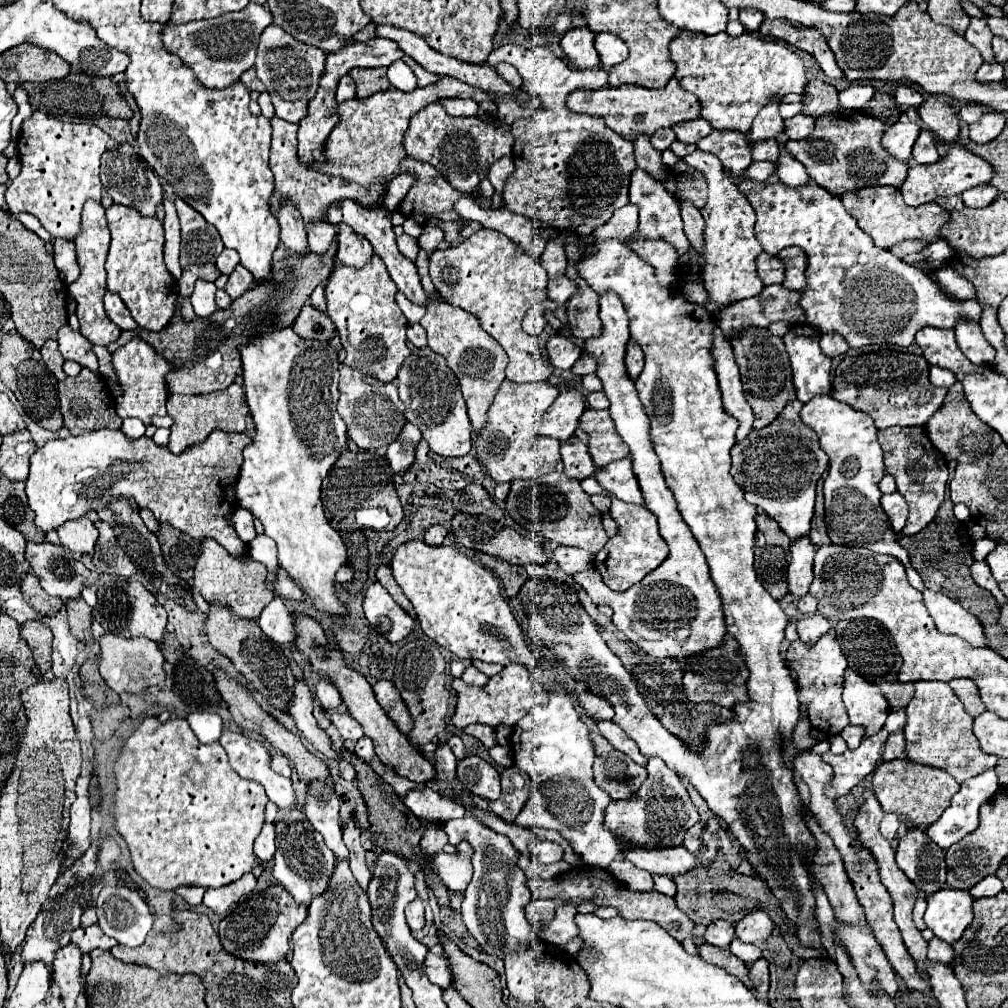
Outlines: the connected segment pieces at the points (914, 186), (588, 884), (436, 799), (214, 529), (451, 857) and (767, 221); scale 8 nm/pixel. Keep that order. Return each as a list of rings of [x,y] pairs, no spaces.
[[[951,146],[949,154],[941,158],[935,164],[915,164],[911,170],[907,170],[907,178],[901,186],[901,194],[907,206],[921,206],[925,202],[931,202],[939,196],[959,196],[967,188],[975,188],[981,184],[987,184],[993,178],[993,168],[979,156],[971,154],[969,150],[963,150],[959,146]]]
[[[575,866],[573,870],[561,874],[555,880],[527,880],[527,886],[531,890],[533,900],[543,900],[543,898],[559,898],[561,902],[575,902],[579,904],[581,900],[593,900],[599,906],[617,906],[621,910],[621,916],[627,920],[635,920],[635,918],[643,918],[643,920],[653,920],[657,922],[661,928],[665,928],[673,938],[677,938],[679,942],[685,938],[693,938],[693,928],[695,922],[691,922],[687,918],[685,912],[681,912],[675,906],[675,900],[669,896],[663,896],[659,892],[633,892],[629,888],[625,888],[623,884],[619,884],[617,880],[611,878],[611,874],[607,874],[603,868],[591,868],[591,866]]]
[[[431,788],[425,790],[411,790],[405,796],[405,806],[419,818],[423,820],[437,820],[437,822],[447,822],[451,818],[463,818],[467,810],[459,806],[459,802],[451,802],[445,794],[439,794]]]
[[[95,430],[79,436],[49,440],[31,456],[31,472],[27,478],[27,498],[29,508],[35,512],[35,526],[47,534],[49,530],[57,530],[67,520],[81,518],[91,510],[97,512],[109,506],[113,500],[127,498],[135,500],[139,508],[149,508],[157,522],[167,522],[197,542],[211,538],[235,558],[243,558],[247,554],[247,544],[235,534],[229,518],[239,508],[235,498],[235,482],[239,480],[239,470],[243,464],[241,452],[249,444],[251,438],[245,432],[227,434],[225,430],[213,430],[203,442],[183,450],[183,454],[173,454],[169,448],[155,444],[149,436],[131,440],[121,430]]]
[[[461,842],[457,850],[459,850],[457,854],[439,852],[431,856],[427,862],[427,872],[435,874],[451,892],[465,890],[473,874],[473,868],[471,868],[473,848],[469,846],[469,842]]]
[[[777,182],[773,186],[763,186],[749,192],[747,200],[755,208],[755,236],[765,252],[777,254],[787,246],[799,246],[807,254],[807,286],[803,288],[803,292],[799,292],[799,306],[803,306],[805,320],[823,334],[837,332],[847,340],[851,348],[861,348],[867,344],[909,346],[915,340],[919,328],[955,328],[959,320],[979,322],[981,306],[975,300],[957,302],[947,298],[923,270],[899,260],[889,250],[873,246],[871,236],[857,226],[857,220],[847,214],[841,200],[829,190],[823,190],[823,186],[805,184],[799,188],[791,188]]]

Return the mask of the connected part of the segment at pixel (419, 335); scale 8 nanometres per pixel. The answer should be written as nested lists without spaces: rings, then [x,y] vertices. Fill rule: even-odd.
[[[411,324],[407,330],[407,338],[415,344],[415,346],[425,346],[425,330],[421,324]]]

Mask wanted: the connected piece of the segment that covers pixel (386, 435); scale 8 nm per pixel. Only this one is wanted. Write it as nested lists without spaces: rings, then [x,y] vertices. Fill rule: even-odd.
[[[345,364],[339,366],[341,380],[339,380],[339,402],[337,402],[337,412],[347,424],[347,434],[349,438],[361,448],[375,452],[379,448],[389,446],[397,434],[401,434],[405,426],[405,416],[403,416],[403,402],[397,394],[397,386],[393,382],[385,384],[379,382],[371,376],[359,374],[359,370],[349,368]]]

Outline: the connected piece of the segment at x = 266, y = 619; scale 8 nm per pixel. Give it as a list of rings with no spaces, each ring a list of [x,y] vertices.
[[[273,598],[273,602],[261,612],[257,624],[261,626],[263,634],[273,642],[289,644],[295,638],[291,616],[281,598]]]

